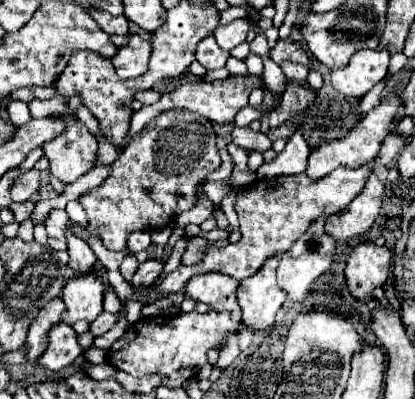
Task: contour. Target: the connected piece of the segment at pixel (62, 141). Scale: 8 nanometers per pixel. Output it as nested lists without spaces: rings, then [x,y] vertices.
[[[69,103],[67,109],[59,115],[53,115],[53,119],[61,119],[65,131],[43,143],[43,151],[51,163],[49,171],[63,183],[73,183],[79,175],[93,167],[97,157],[97,139],[77,119]]]

